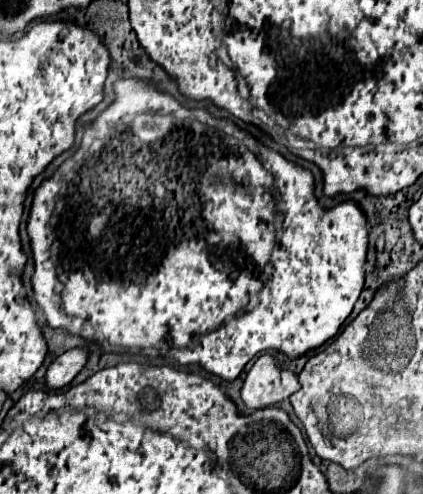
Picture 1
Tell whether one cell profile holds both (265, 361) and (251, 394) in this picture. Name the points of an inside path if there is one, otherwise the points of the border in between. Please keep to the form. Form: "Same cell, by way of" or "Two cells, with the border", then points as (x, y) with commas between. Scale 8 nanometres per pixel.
Same cell, by way of (255, 389)

